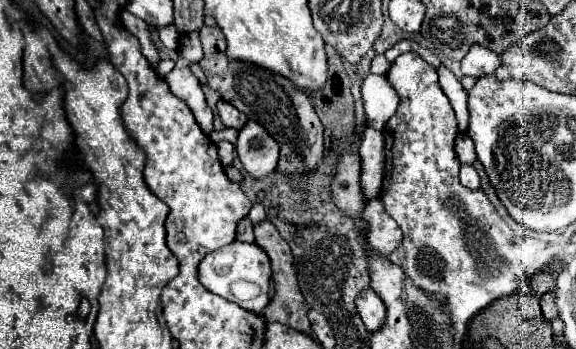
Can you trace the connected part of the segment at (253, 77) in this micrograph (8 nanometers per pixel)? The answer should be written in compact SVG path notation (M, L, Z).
M202 27L200 29L200 39L202 39L202 49L204 49L204 57L200 59L200 67L208 79L208 87L218 91L220 97L228 103L232 103L238 111L242 111L244 115L248 115L248 119L260 123L274 139L276 143L280 145L280 161L278 161L278 167L276 167L276 173L286 177L288 181L296 181L298 185L304 185L306 183L306 173L312 173L316 171L316 167L322 163L324 159L324 127L310 103L310 97L306 97L306 93L302 91L296 91L296 87L280 77L280 75L274 75L266 69L260 69L252 63L244 63L244 61L228 61L224 51L226 51L226 39L222 35L222 31L218 27Z

